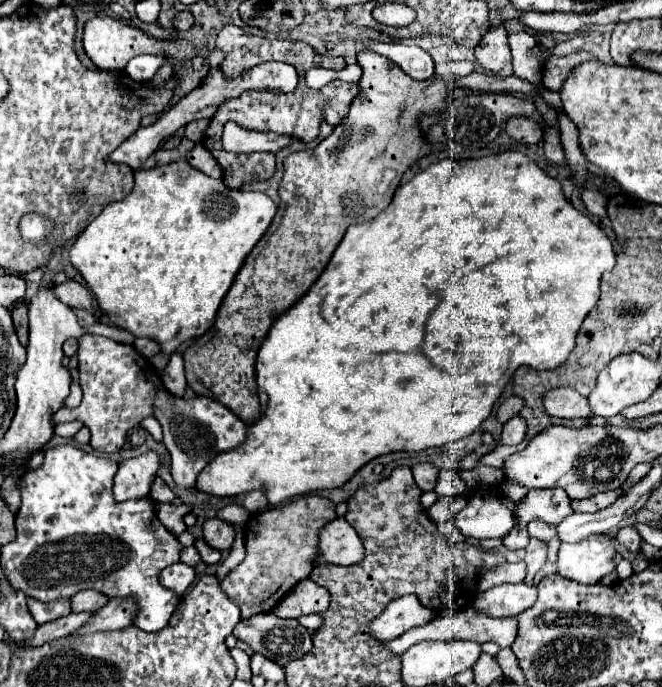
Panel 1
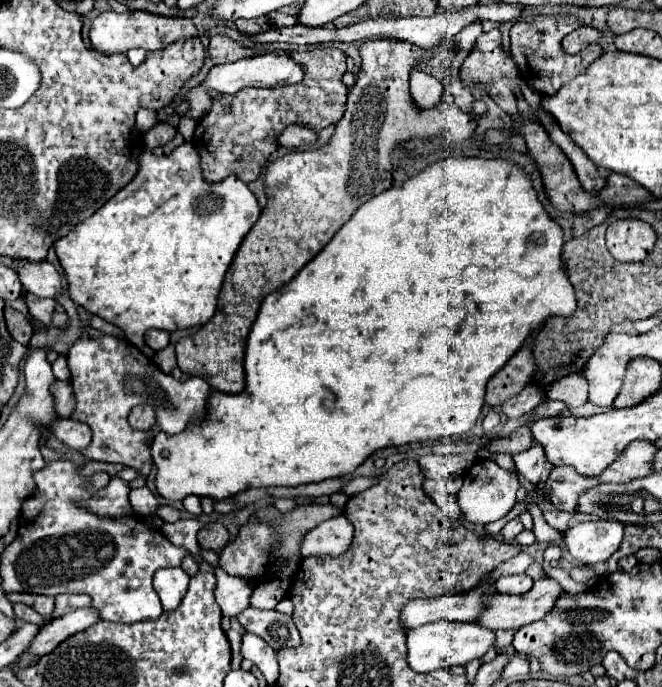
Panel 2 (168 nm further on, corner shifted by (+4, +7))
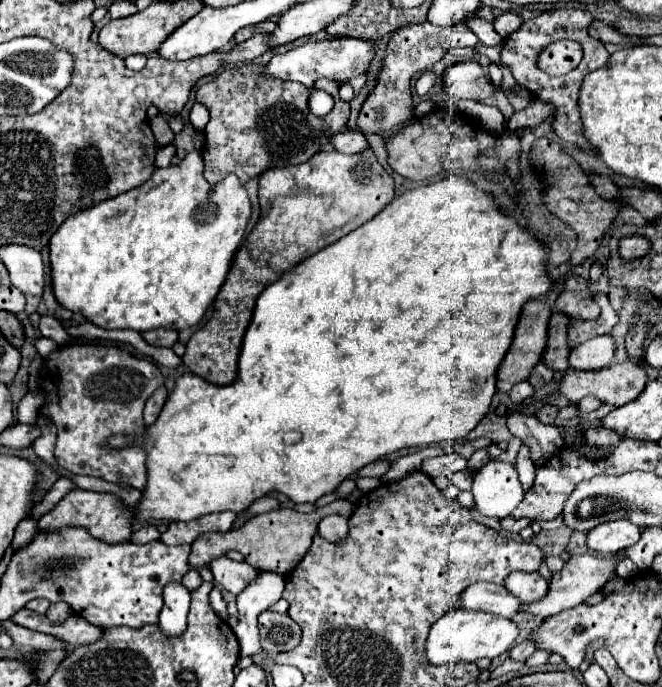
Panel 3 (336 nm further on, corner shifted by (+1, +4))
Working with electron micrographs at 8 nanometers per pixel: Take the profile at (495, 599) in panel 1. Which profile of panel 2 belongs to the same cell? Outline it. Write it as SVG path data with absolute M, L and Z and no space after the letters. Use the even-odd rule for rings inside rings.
M518 574L518 576L506 576L506 578L500 578L494 586L500 594L524 594L532 588L534 580L526 574Z

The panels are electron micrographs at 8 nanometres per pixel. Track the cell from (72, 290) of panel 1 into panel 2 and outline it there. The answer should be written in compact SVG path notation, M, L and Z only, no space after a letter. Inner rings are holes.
M20 260L16 272L22 280L22 286L40 298L56 298L62 290L62 280L58 276L58 270L46 260L40 264Z

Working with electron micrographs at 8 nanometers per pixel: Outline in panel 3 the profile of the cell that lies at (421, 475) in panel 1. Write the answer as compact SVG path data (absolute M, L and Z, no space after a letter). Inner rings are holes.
M445 453L441 457L433 457L433 459L425 459L421 465L421 471L427 473L429 477L437 477L437 475L453 475L457 471L467 469L467 459L461 457L459 453Z

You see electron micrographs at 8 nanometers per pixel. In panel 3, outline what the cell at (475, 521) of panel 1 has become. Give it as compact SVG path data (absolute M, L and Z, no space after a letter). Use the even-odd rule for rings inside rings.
M489 461L479 469L471 491L475 495L475 509L499 519L511 515L525 495L513 463L501 461Z

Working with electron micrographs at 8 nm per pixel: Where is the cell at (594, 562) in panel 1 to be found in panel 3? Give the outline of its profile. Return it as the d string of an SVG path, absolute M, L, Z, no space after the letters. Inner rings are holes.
M617 519L611 523L601 523L599 527L591 529L587 533L587 545L599 553L599 555L609 555L619 549L631 547L639 541L639 527L629 523L627 519Z

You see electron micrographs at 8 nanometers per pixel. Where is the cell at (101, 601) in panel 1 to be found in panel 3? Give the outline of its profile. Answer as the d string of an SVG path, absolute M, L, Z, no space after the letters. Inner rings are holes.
M51 603L51 607L47 609L47 619L51 623L63 623L69 615L71 615L71 607L67 607L67 603Z

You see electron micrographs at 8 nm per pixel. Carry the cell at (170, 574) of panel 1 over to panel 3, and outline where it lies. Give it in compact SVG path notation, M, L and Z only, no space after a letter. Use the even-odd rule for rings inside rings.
M169 583L163 591L165 607L159 613L159 629L165 637L181 637L187 629L189 591L181 583Z

